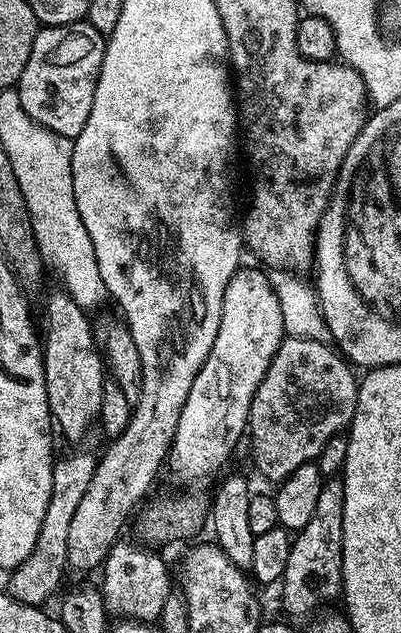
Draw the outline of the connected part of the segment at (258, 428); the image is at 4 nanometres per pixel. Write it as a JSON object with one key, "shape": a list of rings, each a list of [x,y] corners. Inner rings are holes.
{"shape":[[[283,336],[278,350],[272,359],[268,371],[264,375],[264,379],[256,387],[256,395],[252,399],[252,407],[250,408],[250,419],[248,422],[248,441],[250,437],[250,445],[254,448],[254,465],[273,483],[281,483],[286,480],[288,475],[292,475],[292,471],[296,471],[296,467],[308,465],[317,462],[318,456],[326,449],[326,444],[333,439],[337,433],[345,434],[350,428],[350,421],[354,418],[356,411],[356,399],[358,398],[358,382],[359,378],[354,377],[355,370],[349,361],[342,356],[337,348],[331,347],[327,342],[313,341],[310,338]]]}

